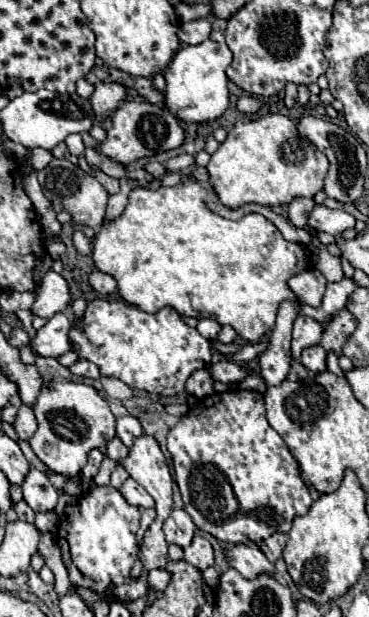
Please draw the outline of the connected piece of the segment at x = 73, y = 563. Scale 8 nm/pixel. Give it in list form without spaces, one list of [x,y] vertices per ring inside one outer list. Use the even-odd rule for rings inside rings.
[[[93,485],[91,491],[75,505],[73,513],[59,525],[57,533],[57,539],[63,545],[63,563],[73,587],[91,589],[109,601],[109,591],[113,587],[133,583],[131,567],[137,557],[137,529],[139,509],[131,507],[117,489]]]

